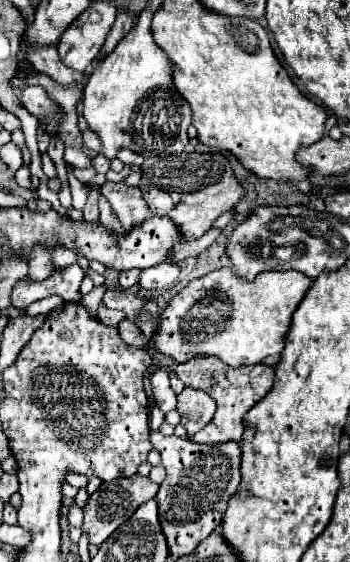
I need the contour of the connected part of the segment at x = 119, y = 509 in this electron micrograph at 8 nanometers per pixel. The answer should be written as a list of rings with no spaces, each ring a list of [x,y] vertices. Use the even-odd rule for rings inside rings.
[[[139,474],[129,476],[129,478],[117,478],[113,482],[103,482],[97,492],[93,492],[83,506],[83,532],[89,538],[89,544],[101,546],[143,502],[151,500],[157,496],[159,486],[151,482],[149,478],[143,478]]]

